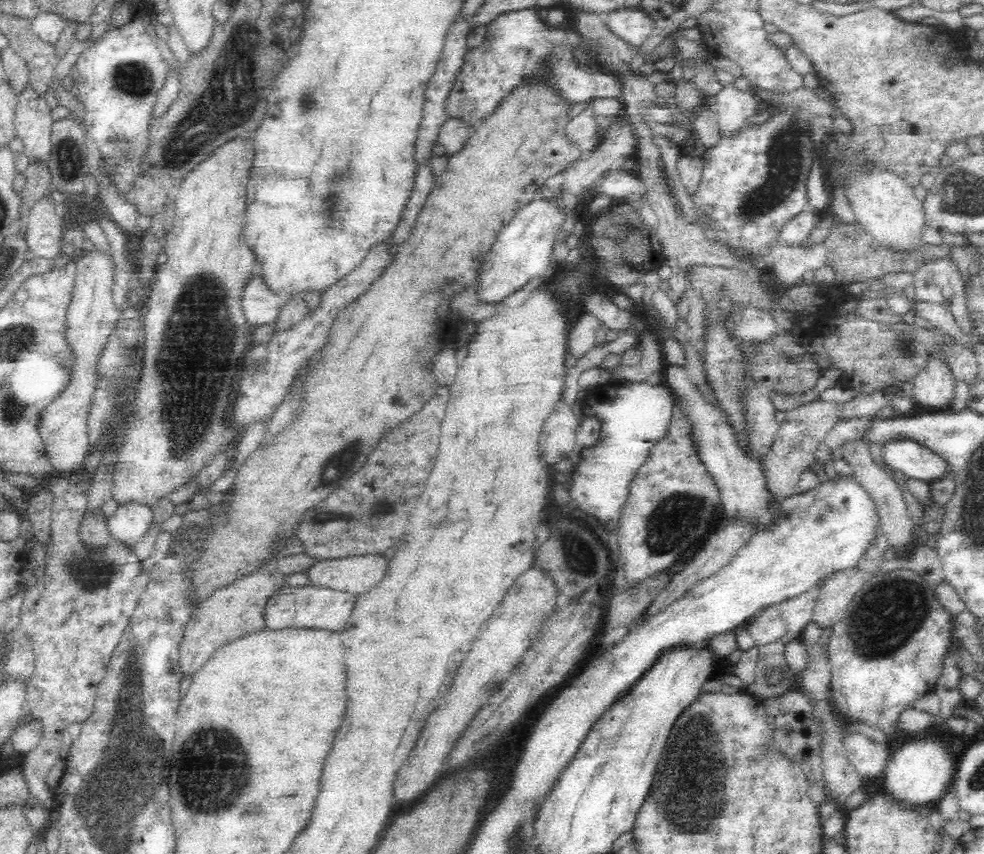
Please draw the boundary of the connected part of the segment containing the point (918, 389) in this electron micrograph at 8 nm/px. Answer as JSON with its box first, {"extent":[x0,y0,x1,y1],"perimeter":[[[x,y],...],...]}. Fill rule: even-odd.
{"extent":[910,357,954,413],"perimeter":[[[932,357],[928,367],[910,382],[910,397],[914,401],[915,410],[932,413],[948,408],[953,399],[954,380],[946,363],[938,357]]]}

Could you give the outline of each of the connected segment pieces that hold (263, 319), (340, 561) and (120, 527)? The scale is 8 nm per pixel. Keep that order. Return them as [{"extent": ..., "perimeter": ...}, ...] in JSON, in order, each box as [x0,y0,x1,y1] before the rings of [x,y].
[{"extent":[243,275,292,328],"perimeter":[[[255,275],[246,285],[243,296],[249,325],[254,328],[276,321],[292,298],[292,293],[285,288],[270,288],[261,275]]]},{"extent":[306,553,390,594],"perimeter":[[[383,553],[321,559],[306,570],[309,582],[358,594],[370,591],[387,573],[390,560]]]},{"extent":[108,500,154,546],"perimeter":[[[122,500],[118,503],[117,510],[113,513],[111,517],[108,517],[108,528],[111,535],[114,538],[134,546],[149,528],[153,525],[152,518],[154,518],[154,505],[142,504],[138,500]]]}]

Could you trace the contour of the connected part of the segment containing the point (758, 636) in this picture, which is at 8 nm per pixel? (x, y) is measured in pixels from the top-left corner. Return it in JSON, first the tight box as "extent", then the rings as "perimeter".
{"extent":[745,606,787,646],"perimeter":[[[776,606],[766,607],[745,625],[745,630],[752,636],[756,646],[772,644],[787,633],[785,622]]]}

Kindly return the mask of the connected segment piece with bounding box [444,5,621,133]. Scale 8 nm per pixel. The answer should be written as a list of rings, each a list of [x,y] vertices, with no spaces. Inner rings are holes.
[[[534,5],[505,12],[485,24],[484,41],[464,52],[462,64],[450,82],[444,100],[446,118],[464,123],[466,130],[473,133],[476,124],[492,116],[518,87],[533,87],[534,83],[550,87],[554,95],[570,107],[589,98],[619,98],[621,85],[618,76],[603,69],[591,71],[578,67],[570,49],[573,42],[580,42],[575,32],[570,28],[559,30],[540,19],[539,9]]]

